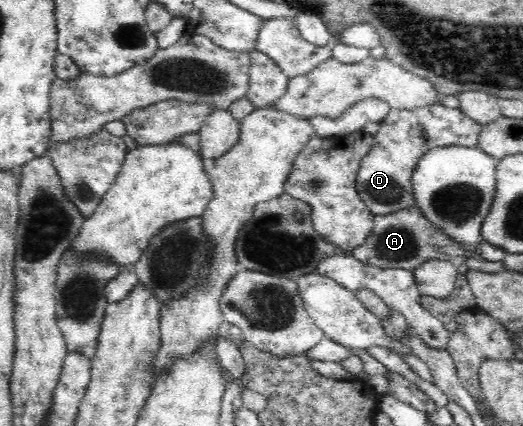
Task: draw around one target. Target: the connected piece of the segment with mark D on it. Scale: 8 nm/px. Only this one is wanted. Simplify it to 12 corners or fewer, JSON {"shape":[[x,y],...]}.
{"shape":[[441,103],[390,107],[355,187],[373,215],[415,206],[435,147],[475,148],[481,126]]}

